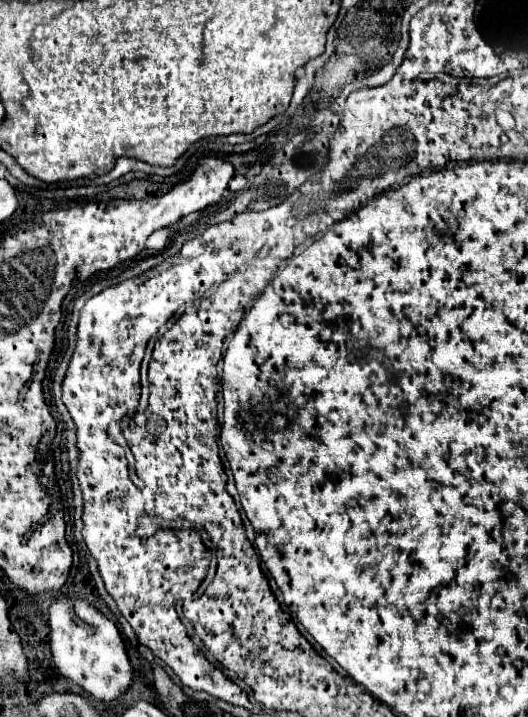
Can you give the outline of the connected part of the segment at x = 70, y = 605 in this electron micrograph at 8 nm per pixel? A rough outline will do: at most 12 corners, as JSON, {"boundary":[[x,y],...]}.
{"boundary":[[81,598],[49,606],[57,670],[97,700],[131,684],[115,622]]}

